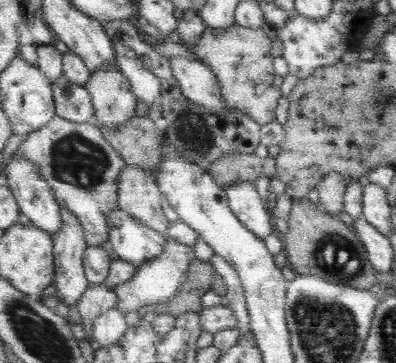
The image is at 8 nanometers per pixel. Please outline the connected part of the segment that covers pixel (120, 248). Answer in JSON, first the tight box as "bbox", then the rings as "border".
{"bbox":[108,206,167,266],"border":[[[120,206],[109,214],[108,225],[108,247],[121,260],[138,266],[165,252],[167,237],[146,227]]]}

